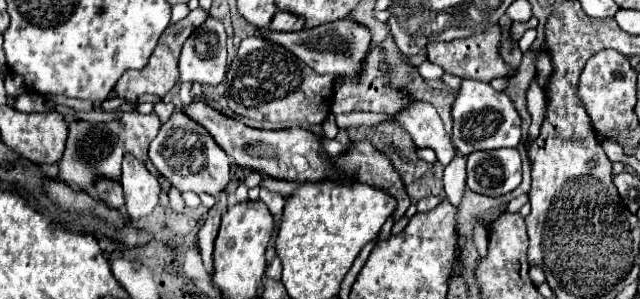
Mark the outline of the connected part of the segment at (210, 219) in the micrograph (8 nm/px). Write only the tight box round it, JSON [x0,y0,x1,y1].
[198,192,228,276]

